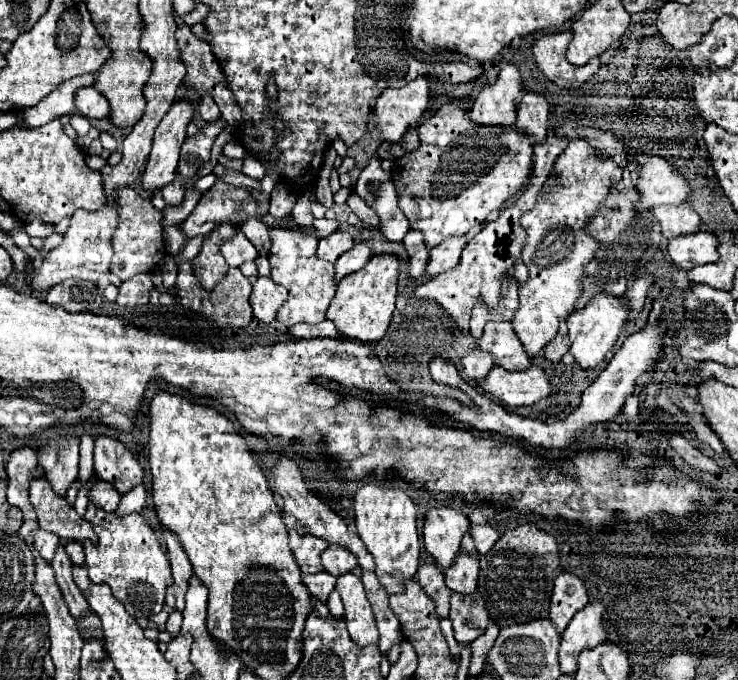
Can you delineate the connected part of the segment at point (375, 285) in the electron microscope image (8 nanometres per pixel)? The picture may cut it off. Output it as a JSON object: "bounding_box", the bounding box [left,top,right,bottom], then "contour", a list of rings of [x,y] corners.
{"bounding_box":[326,256,400,344],"contour":[[[374,256],[366,268],[352,272],[338,282],[338,290],[328,306],[326,318],[334,322],[340,338],[358,340],[364,344],[374,344],[384,338],[394,312],[398,266],[400,260],[396,256]]]}

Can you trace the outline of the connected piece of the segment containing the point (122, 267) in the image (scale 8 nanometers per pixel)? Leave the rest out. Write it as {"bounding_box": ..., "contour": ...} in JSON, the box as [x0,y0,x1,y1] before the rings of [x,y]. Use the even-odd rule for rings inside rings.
{"bounding_box":[110,188,166,280],"contour":[[[118,188],[116,194],[120,222],[112,236],[114,262],[110,262],[110,272],[122,280],[130,280],[140,272],[152,272],[164,262],[166,250],[162,250],[162,212],[158,212],[150,200],[142,198],[134,188]]]}

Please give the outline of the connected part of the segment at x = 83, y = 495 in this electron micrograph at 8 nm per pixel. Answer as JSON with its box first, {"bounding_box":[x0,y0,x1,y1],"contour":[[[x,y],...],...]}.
{"bounding_box":[74,474,98,518],"contour":[[[94,474],[94,476],[78,491],[74,508],[81,518],[84,518],[89,502],[89,499],[87,497],[88,492],[90,491],[92,484],[95,484],[98,480],[98,477],[96,476],[96,474]]]}

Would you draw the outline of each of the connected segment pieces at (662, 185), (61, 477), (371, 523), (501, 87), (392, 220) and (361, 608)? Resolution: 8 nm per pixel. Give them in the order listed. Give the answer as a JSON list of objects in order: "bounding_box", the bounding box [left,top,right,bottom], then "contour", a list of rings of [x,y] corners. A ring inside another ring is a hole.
[{"bounding_box":[628,154,688,212],"contour":[[[630,154],[628,162],[640,164],[636,190],[640,200],[632,206],[634,212],[650,210],[658,204],[682,204],[688,196],[688,182],[668,160],[646,154]]]},{"bounding_box":[38,438,78,496],"contour":[[[58,438],[38,452],[38,466],[44,468],[44,478],[50,482],[58,496],[66,496],[66,490],[78,476],[78,440]]]},{"bounding_box":[354,484,420,596],"contour":[[[366,484],[354,496],[354,522],[360,540],[374,556],[376,576],[386,588],[388,596],[402,594],[404,582],[416,576],[420,562],[420,542],[416,532],[416,506],[406,492],[392,488],[380,488],[378,484]],[[394,578],[394,580],[390,580]]]},{"bounding_box":[470,62,522,126],"contour":[[[504,62],[500,76],[494,86],[486,86],[474,100],[474,106],[470,110],[470,120],[478,126],[512,126],[516,120],[516,96],[522,94],[520,88],[520,72],[512,62]]]},{"bounding_box":[354,158,410,242],"contour":[[[378,158],[370,160],[370,164],[362,170],[354,192],[358,192],[358,196],[362,196],[362,200],[378,212],[384,238],[390,242],[402,242],[410,230],[410,224],[398,208],[392,176],[388,170],[382,170]]]},{"bounding_box":[336,572,378,648],"contour":[[[352,572],[340,576],[336,582],[336,590],[344,602],[344,620],[350,638],[362,648],[368,644],[378,644],[378,630],[374,628],[372,608],[366,600],[358,576],[354,576]]]}]

